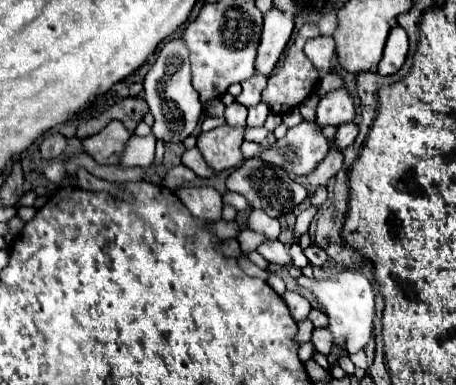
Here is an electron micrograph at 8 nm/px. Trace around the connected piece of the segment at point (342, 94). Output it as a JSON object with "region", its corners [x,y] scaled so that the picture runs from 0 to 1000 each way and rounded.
{"region":[[[754,226],[719,242],[697,268],[693,319],[702,330],[715,330],[715,325],[741,330],[741,325],[754,325],[754,319],[772,319],[776,304],[781,304],[781,283],[776,283],[772,252],[763,247],[763,236]]]}

